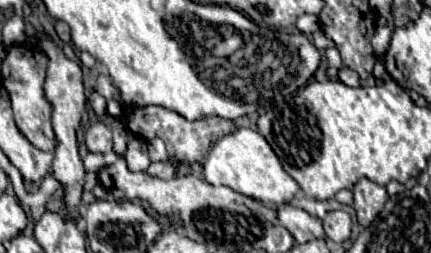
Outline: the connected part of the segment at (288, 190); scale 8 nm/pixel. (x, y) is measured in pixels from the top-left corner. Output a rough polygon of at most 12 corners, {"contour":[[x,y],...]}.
{"contour":[[253,129],[221,137],[203,175],[265,205],[289,203],[287,177]]}

